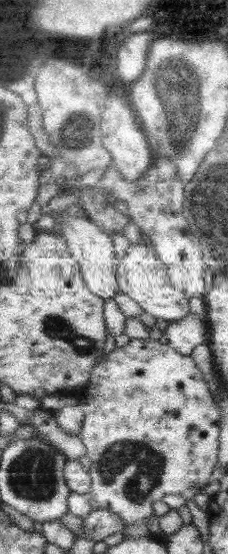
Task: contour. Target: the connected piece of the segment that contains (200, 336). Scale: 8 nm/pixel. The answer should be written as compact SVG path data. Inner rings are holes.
M194 314L180 321L169 322L165 333L167 344L186 356L190 356L196 346L208 344L210 336L209 324Z

